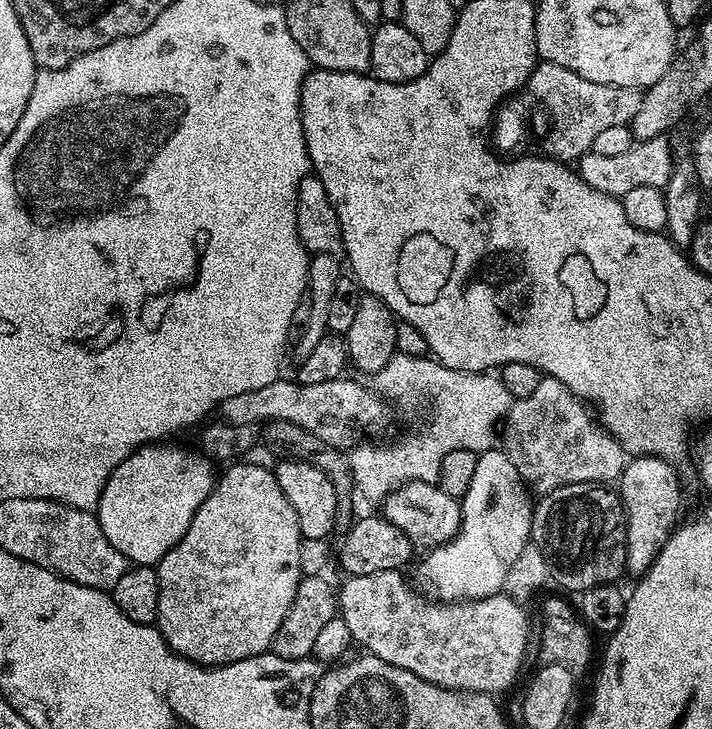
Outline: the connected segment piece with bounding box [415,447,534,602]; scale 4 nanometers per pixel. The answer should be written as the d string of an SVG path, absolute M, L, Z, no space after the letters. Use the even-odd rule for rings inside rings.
M499 447L479 453L476 461L478 466L474 469L470 490L466 490L466 494L460 500L460 531L453 540L447 540L437 548L427 549L421 555L424 557L416 568L415 583L421 589L429 588L433 592L431 595L440 602L478 600L481 596L497 595L503 589L506 574L510 574L510 566L514 566L518 554L522 554L524 547L530 543L534 500L533 497L528 497L529 489L518 470L514 470L514 462L510 462L508 455Z

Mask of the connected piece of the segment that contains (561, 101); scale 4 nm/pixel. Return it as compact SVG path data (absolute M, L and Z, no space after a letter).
M545 60L532 69L526 91L541 105L544 103L552 114L552 137L545 142L543 151L565 162L579 161L584 153L591 152L594 138L598 138L601 130L619 124L631 125L641 97L635 88L586 82L586 78L578 78L578 74L566 70L566 66L554 66L554 62Z

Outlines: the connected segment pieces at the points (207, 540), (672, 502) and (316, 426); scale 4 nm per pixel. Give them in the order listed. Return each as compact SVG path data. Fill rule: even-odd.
M232 462L227 465L224 473L219 473L212 493L198 506L198 514L194 514L194 522L190 522L190 530L186 530L184 537L155 565L158 578L158 614L155 627L160 629L162 638L173 652L185 656L195 664L203 664L206 668L218 668L222 664L242 662L246 658L254 658L269 651L274 634L278 634L278 626L282 626L282 618L286 618L286 610L290 610L290 602L294 602L294 594L298 590L302 579L298 550L302 539L298 530L298 514L294 514L294 506L286 502L286 494L282 494L282 486L278 486L276 473L271 467L263 468L260 464L249 462Z
M632 456L619 478L618 495L624 506L622 546L626 550L626 569L633 572L633 577L643 576L654 566L654 558L658 558L681 519L680 480L672 468L661 456Z
M281 378L270 386L258 386L258 390L246 390L246 394L234 394L218 406L218 416L225 424L263 425L269 420L294 422L302 430L322 438L322 442L341 450L351 450L365 439L367 432L384 432L392 424L392 416L384 412L385 401L363 388L354 380L341 378L330 382L301 384L295 379Z

